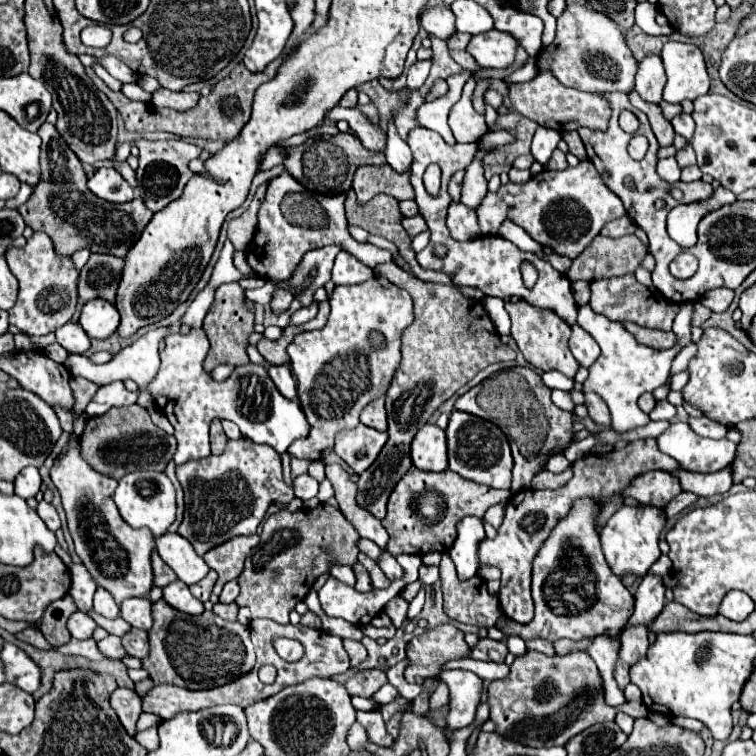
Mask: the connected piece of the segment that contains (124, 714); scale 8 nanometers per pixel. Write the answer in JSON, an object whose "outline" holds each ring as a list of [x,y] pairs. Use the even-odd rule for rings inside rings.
{"outline":[[[116,689],[110,697],[112,709],[120,717],[120,723],[130,733],[130,737],[136,735],[136,721],[142,713],[142,699],[136,695],[134,689]]]}

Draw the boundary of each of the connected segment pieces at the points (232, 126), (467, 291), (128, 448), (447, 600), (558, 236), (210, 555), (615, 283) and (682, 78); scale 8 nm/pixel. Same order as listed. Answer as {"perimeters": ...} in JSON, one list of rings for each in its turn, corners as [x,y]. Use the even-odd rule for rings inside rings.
{"perimeters":[[[[278,57],[274,63],[270,63],[262,73],[250,73],[246,69],[246,65],[238,63],[230,75],[226,75],[222,81],[218,81],[212,91],[206,97],[198,99],[198,105],[194,109],[190,109],[190,113],[178,113],[174,109],[154,109],[150,103],[140,103],[140,101],[132,101],[128,97],[124,97],[122,93],[112,91],[106,83],[102,83],[102,79],[92,71],[92,67],[86,67],[86,75],[92,77],[94,85],[106,93],[106,97],[110,97],[110,101],[114,103],[114,107],[120,111],[124,125],[128,131],[136,131],[136,133],[154,133],[154,131],[168,131],[180,137],[200,137],[200,139],[212,139],[212,141],[232,141],[242,127],[248,123],[250,113],[252,113],[252,99],[256,89],[274,79],[278,67],[282,65],[284,57]]],[[[350,189],[350,191],[346,193],[346,219],[348,219],[350,225],[358,225],[358,227],[370,231],[372,235],[382,235],[382,237],[386,237],[388,241],[396,243],[398,249],[400,249],[400,253],[402,253],[402,257],[404,257],[404,261],[410,265],[410,269],[412,269],[412,273],[414,273],[416,277],[420,277],[420,279],[424,279],[424,281],[434,281],[434,283],[452,284],[465,296],[474,299],[474,301],[480,301],[484,297],[484,294],[477,288],[459,287],[455,285],[452,281],[452,277],[446,273],[420,267],[420,263],[416,261],[416,253],[414,253],[414,249],[410,247],[412,237],[410,237],[410,235],[406,233],[406,229],[402,227],[402,219],[404,219],[404,217],[402,217],[402,213],[400,213],[400,209],[398,209],[398,200],[394,199],[394,197],[382,193],[382,195],[374,197],[374,199],[370,199],[366,205],[362,205],[362,203],[356,201],[356,193]]],[[[138,403],[128,407],[114,407],[110,409],[110,413],[104,413],[102,417],[90,417],[80,435],[82,459],[94,471],[112,479],[122,479],[126,473],[134,469],[164,471],[170,459],[174,457],[176,447],[178,447],[176,437],[160,431],[150,421],[148,411]]],[[[448,555],[440,563],[440,581],[444,593],[444,613],[450,619],[476,627],[496,625],[498,615],[502,615],[500,603],[488,593],[486,581],[478,575],[462,581],[456,575],[454,563]]],[[[580,161],[578,167],[568,167],[564,171],[544,169],[526,185],[502,185],[496,193],[484,197],[476,215],[482,235],[498,235],[498,227],[510,217],[540,245],[552,247],[558,255],[574,259],[590,245],[608,221],[624,217],[626,211],[622,201],[602,183],[592,161]]],[[[250,535],[250,537],[234,537],[214,549],[210,549],[204,555],[204,561],[208,563],[208,567],[212,567],[214,571],[218,571],[218,581],[214,585],[214,595],[220,595],[224,583],[228,583],[230,579],[236,579],[244,567],[244,559],[248,557],[250,549],[254,545],[258,545],[260,537],[258,535]]],[[[632,273],[622,275],[622,277],[610,277],[610,279],[602,279],[602,281],[594,281],[590,285],[592,289],[592,299],[590,299],[590,307],[614,321],[632,321],[636,325],[642,327],[654,327],[654,329],[672,329],[672,321],[678,313],[678,305],[668,301],[668,307],[664,301],[658,301],[648,287],[644,287],[642,283],[638,283],[634,279]]],[[[666,43],[660,57],[664,61],[666,75],[668,75],[668,83],[664,87],[664,99],[668,103],[682,103],[684,99],[694,101],[696,97],[708,93],[710,79],[708,79],[708,71],[706,71],[706,61],[704,61],[702,51],[696,45],[692,45],[692,43]]]]}

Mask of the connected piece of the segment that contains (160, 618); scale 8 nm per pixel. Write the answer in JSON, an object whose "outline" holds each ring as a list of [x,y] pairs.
{"outline":[[[164,599],[152,605],[152,615],[154,625],[148,631],[150,655],[142,665],[150,673],[150,679],[160,685],[170,683],[184,689],[210,689],[250,673],[256,663],[250,631],[238,621],[228,623],[210,611],[200,617],[190,617],[172,609]]]}

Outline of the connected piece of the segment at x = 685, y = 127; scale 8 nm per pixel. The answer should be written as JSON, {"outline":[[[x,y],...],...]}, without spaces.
{"outline":[[[686,113],[676,115],[676,117],[672,119],[672,127],[674,127],[674,131],[676,131],[678,135],[686,137],[688,141],[690,141],[690,137],[694,135],[694,119],[692,119],[692,115],[686,115]]]}

